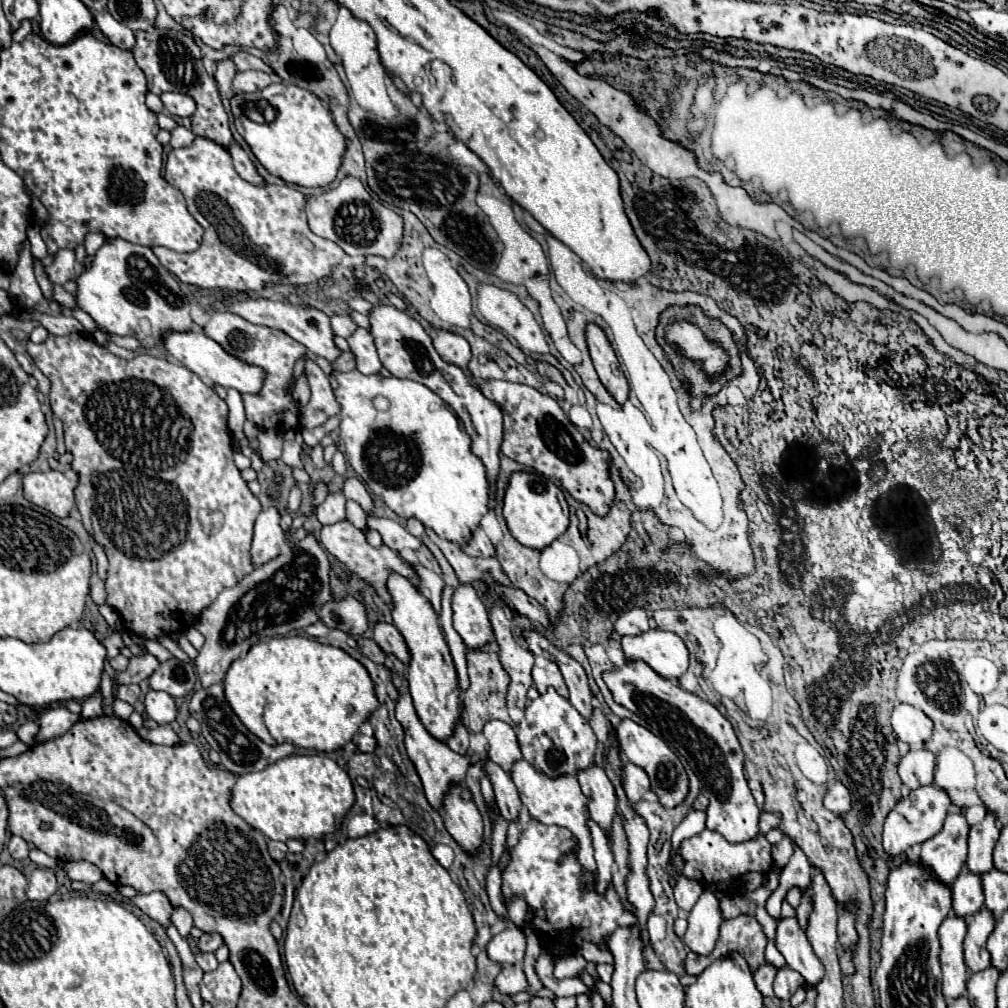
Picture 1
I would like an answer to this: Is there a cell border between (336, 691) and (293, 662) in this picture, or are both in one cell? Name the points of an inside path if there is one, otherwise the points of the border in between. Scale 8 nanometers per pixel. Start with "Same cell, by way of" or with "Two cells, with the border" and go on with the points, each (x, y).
Same cell, by way of (311, 679)

